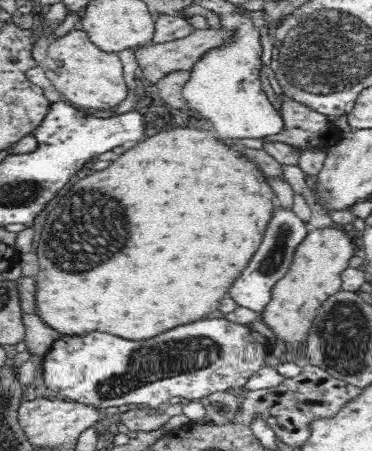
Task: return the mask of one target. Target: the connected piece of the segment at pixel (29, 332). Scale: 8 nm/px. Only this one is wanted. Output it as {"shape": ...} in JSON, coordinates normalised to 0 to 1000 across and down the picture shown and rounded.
{"shape":[[[59,694],[59,710],[70,727],[65,745],[70,776],[81,787],[99,787],[116,803],[121,783],[159,754],[159,738],[137,732],[99,696]]]}

